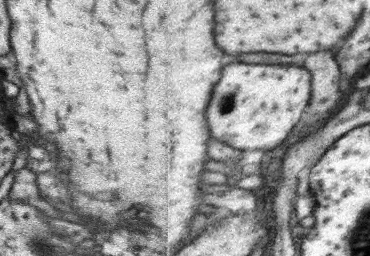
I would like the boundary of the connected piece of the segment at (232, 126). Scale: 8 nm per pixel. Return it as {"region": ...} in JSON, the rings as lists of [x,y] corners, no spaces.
{"region":[[[232,63],[220,89],[212,96],[207,118],[213,137],[239,150],[268,151],[280,147],[312,99],[312,71],[284,65],[246,65]]]}

